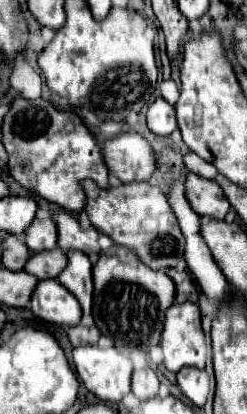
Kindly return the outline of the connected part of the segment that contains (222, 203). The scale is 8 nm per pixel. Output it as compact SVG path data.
M194 172L186 174L186 198L190 198L190 206L194 206L194 212L202 218L224 220L230 208L230 202L226 200L220 184Z

